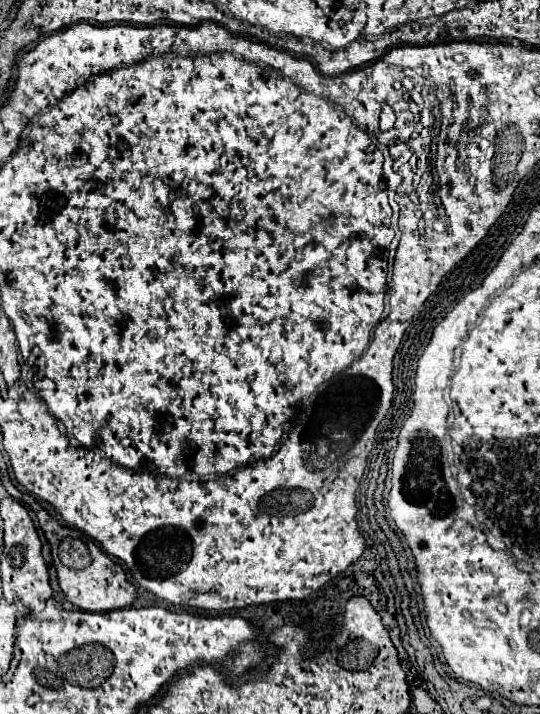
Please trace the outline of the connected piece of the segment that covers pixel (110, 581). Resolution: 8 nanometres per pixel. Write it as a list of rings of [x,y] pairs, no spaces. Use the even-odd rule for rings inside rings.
[[[6,483],[6,491],[22,501],[26,507],[30,507],[34,511],[34,515],[38,517],[38,523],[52,547],[52,557],[54,557],[54,565],[58,571],[58,581],[60,587],[64,591],[64,597],[74,603],[76,607],[84,609],[84,611],[112,611],[112,609],[122,609],[122,607],[130,607],[134,603],[134,599],[138,597],[138,589],[136,585],[132,585],[126,577],[126,571],[122,569],[122,565],[114,563],[110,555],[106,555],[98,543],[94,543],[94,539],[86,537],[84,533],[72,529],[72,527],[62,527],[58,523],[58,519],[50,517],[50,513],[28,493],[20,493],[16,491],[14,485]]]

